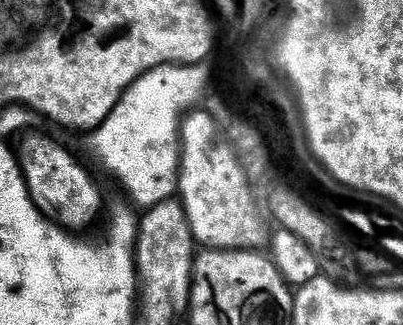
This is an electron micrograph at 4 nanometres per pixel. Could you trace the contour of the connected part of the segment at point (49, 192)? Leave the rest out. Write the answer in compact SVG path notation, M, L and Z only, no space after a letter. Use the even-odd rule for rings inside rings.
M27 133L22 147L17 147L16 159L21 170L22 179L26 181L26 187L30 193L30 199L34 201L34 207L39 210L49 221L62 227L67 232L79 232L86 227L100 210L100 194L89 176L82 171L81 166L74 160L73 156L61 146L54 138L46 134Z

